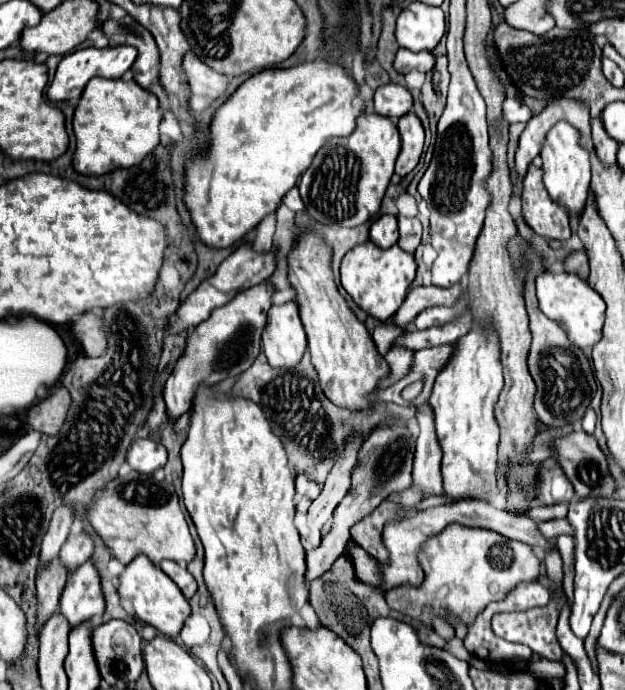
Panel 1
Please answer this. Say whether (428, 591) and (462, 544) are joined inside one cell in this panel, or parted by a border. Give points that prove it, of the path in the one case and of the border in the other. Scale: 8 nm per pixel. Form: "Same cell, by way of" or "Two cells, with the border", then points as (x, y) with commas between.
Same cell, by way of (453, 570)

